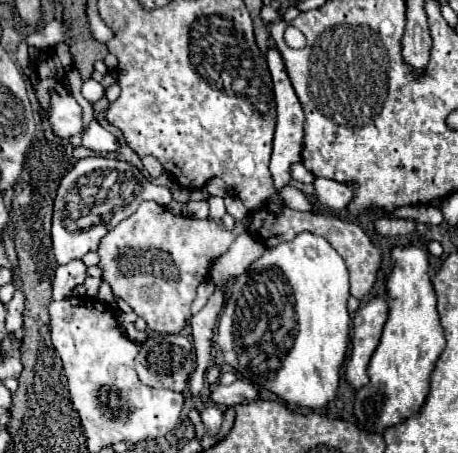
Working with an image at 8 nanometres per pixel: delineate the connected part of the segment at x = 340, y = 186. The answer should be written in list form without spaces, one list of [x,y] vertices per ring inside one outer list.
[[[318,177],[314,181],[314,195],[320,205],[332,211],[342,211],[350,205],[350,199],[354,199],[354,185],[352,183],[338,183],[334,179]]]

